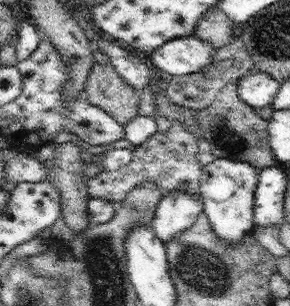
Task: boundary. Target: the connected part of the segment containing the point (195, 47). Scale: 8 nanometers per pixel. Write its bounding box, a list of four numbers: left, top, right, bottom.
[147,34,216,76]

